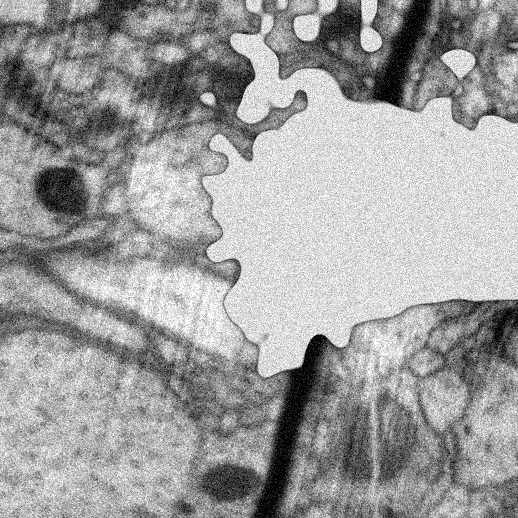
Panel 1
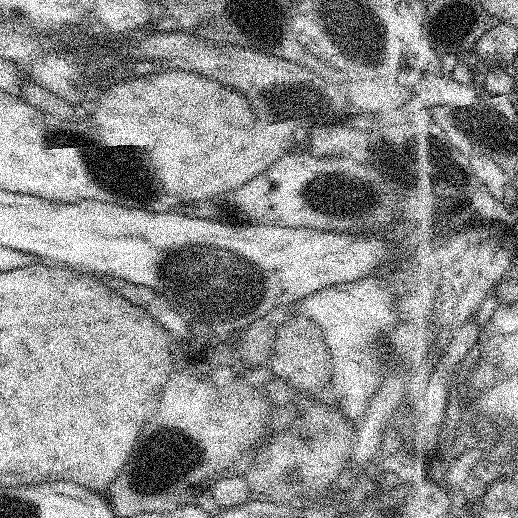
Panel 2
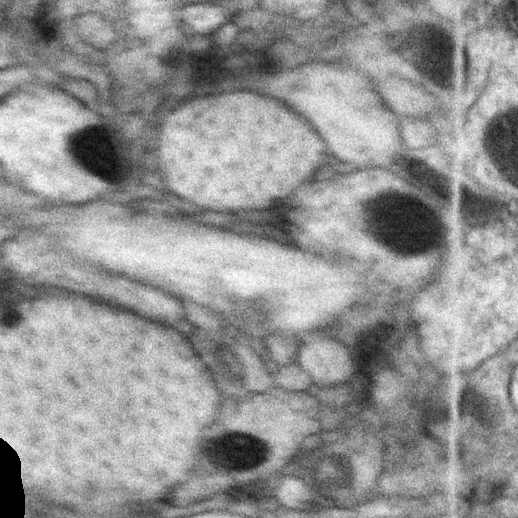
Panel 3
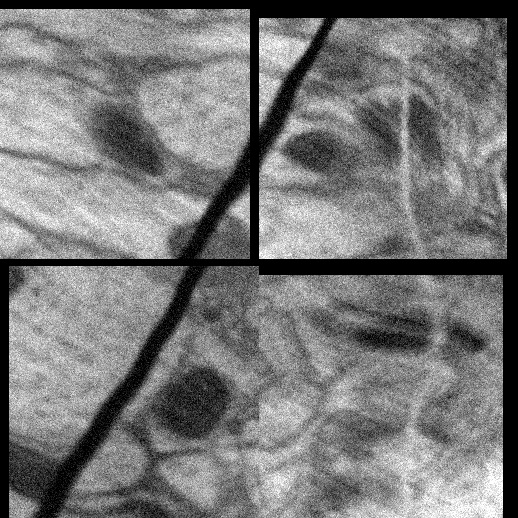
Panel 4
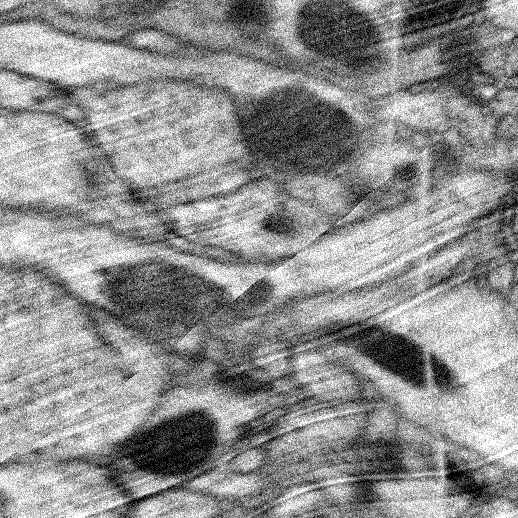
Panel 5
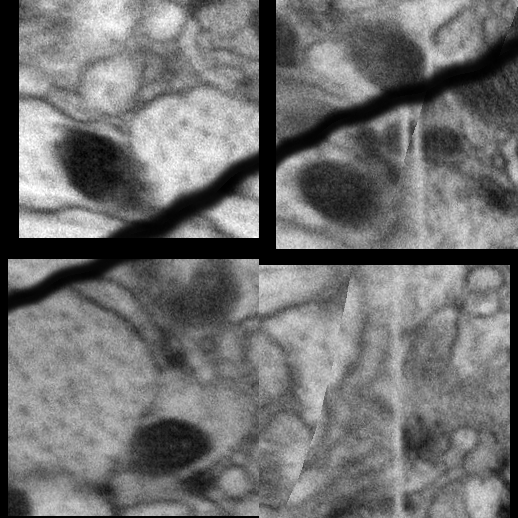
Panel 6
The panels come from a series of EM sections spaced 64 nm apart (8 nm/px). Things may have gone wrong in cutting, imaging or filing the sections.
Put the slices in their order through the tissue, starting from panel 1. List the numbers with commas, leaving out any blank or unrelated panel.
1, 3, 6, 2, 4, 5

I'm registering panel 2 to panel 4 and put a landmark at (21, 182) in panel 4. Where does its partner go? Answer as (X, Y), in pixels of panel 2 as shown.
(8, 218)

